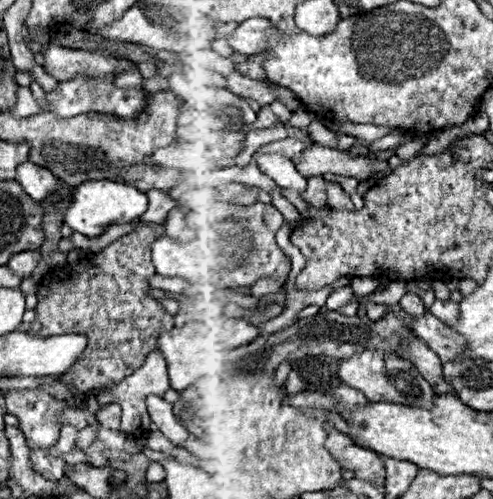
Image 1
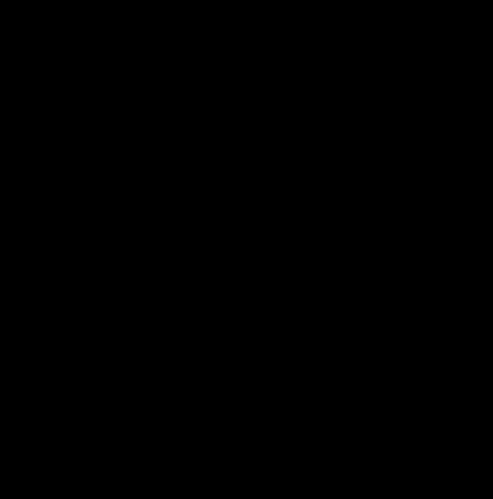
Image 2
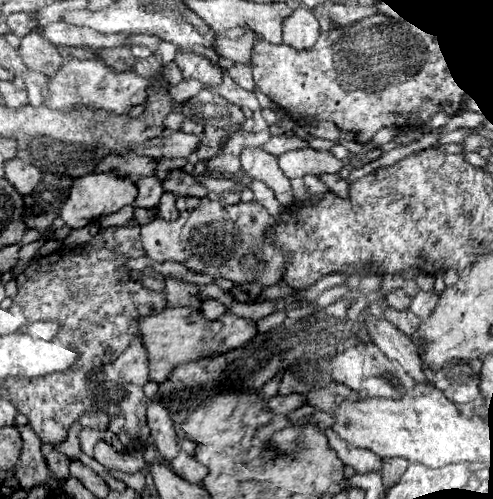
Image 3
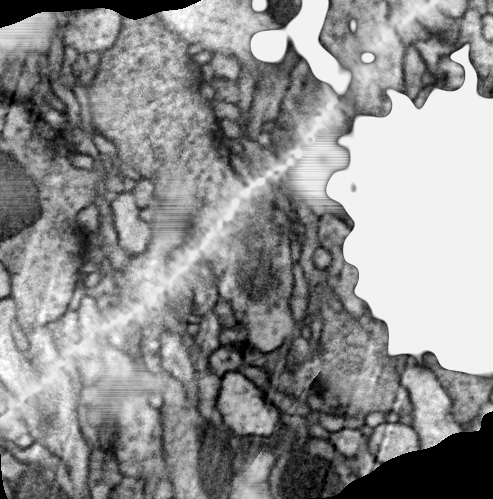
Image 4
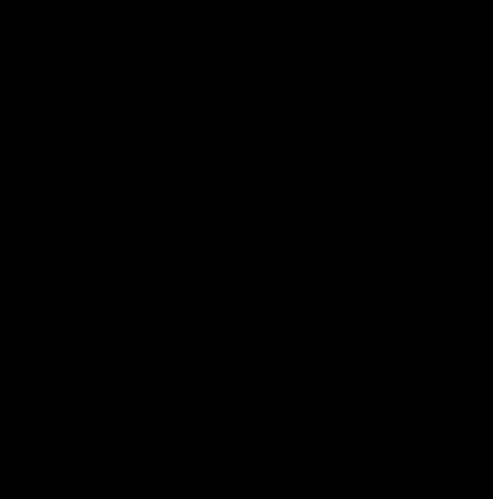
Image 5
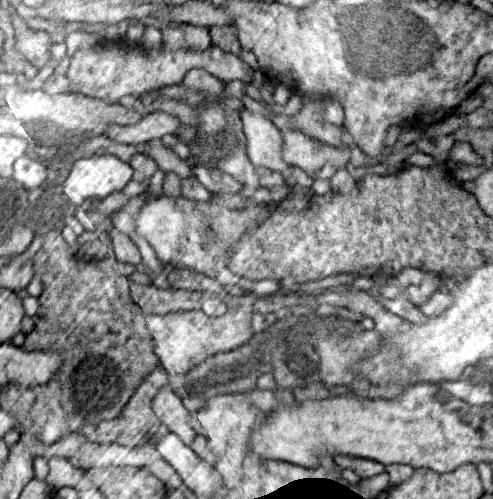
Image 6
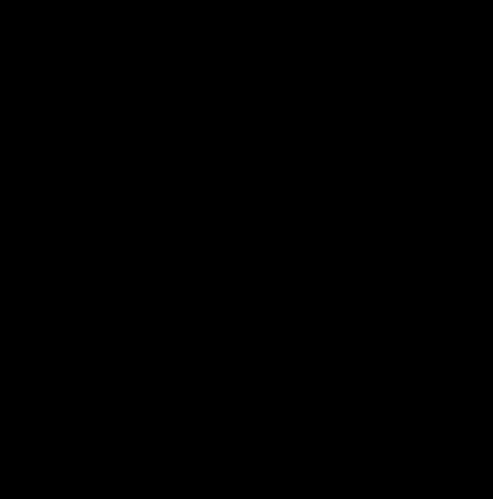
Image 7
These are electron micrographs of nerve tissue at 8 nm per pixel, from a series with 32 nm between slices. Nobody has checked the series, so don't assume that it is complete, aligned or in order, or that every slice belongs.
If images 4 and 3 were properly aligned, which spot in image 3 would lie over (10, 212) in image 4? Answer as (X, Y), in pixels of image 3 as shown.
(355, 65)

